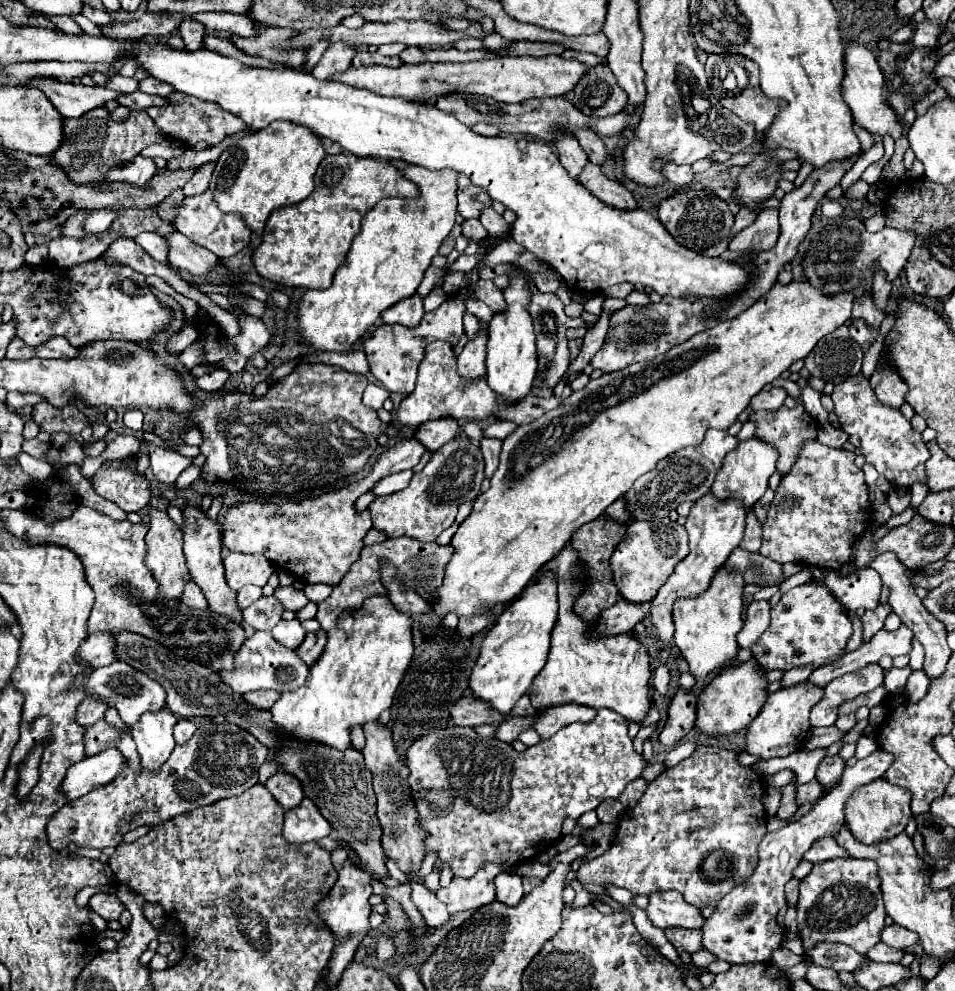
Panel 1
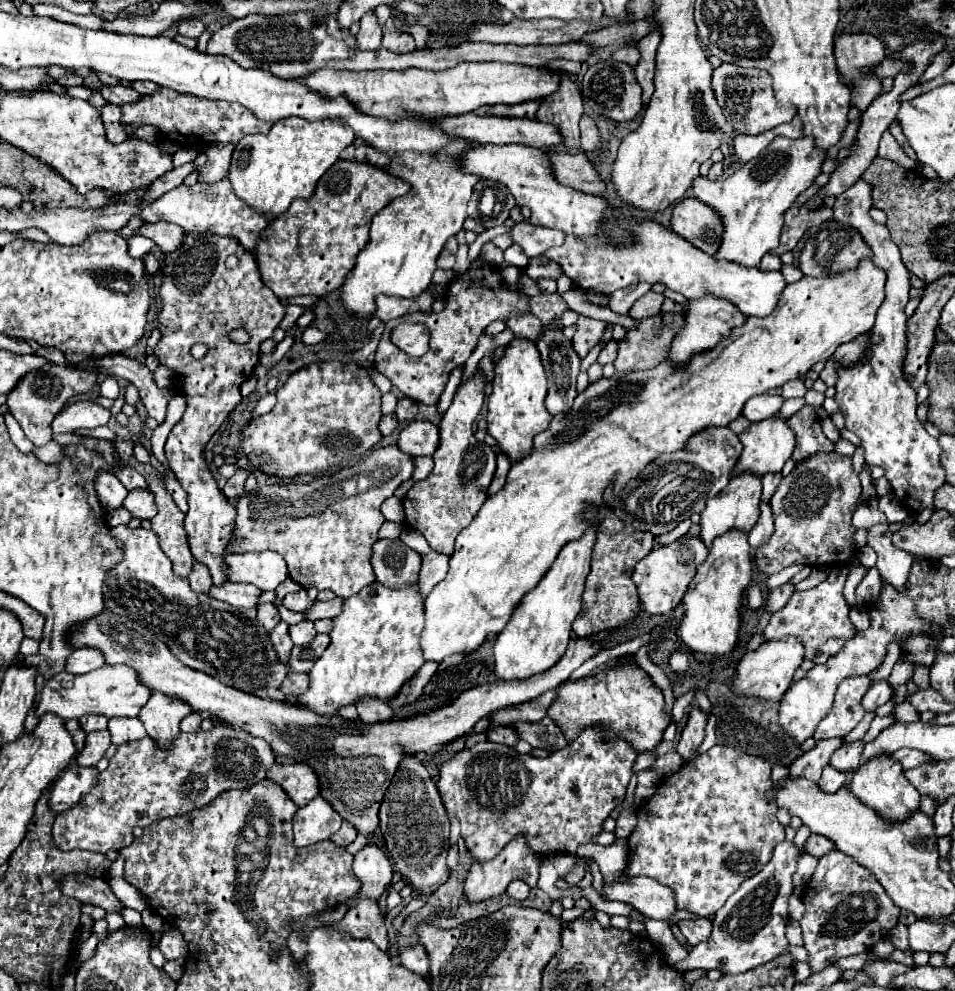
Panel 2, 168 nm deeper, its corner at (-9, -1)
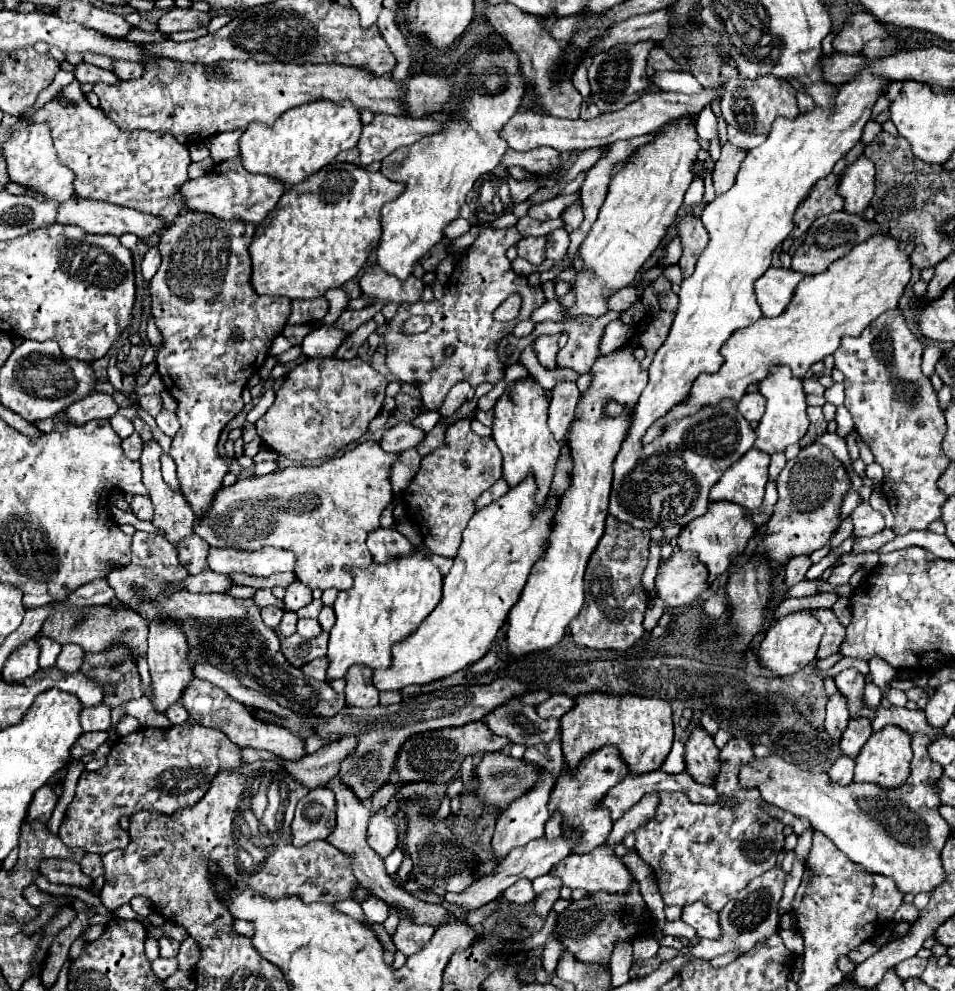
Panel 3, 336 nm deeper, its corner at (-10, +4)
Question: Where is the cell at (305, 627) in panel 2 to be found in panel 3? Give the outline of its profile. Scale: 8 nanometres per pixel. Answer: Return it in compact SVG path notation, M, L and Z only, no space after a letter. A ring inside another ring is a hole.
M299 620L297 622L297 634L303 638L315 638L321 634L321 626L317 620Z

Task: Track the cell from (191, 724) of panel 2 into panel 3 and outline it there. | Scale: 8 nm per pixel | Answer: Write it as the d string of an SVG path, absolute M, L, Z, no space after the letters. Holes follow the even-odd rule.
M173 704L173 708L169 708L167 712L167 718L171 724L185 724L189 720L189 712L183 704Z

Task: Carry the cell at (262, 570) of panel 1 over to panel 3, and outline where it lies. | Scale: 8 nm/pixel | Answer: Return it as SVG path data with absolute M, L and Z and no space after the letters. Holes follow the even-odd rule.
M265 546L257 552L233 550L233 548L211 548L207 556L209 568L221 574L241 572L247 576L267 578L281 572L291 572L295 564L295 556L289 550L279 550Z

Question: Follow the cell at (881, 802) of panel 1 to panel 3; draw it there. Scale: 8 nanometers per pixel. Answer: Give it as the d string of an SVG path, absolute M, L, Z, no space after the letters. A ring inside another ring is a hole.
M885 726L881 732L871 734L867 744L861 748L859 756L855 758L855 776L853 782L871 782L879 788L899 788L909 778L909 764L911 764L911 736L901 732L897 726Z

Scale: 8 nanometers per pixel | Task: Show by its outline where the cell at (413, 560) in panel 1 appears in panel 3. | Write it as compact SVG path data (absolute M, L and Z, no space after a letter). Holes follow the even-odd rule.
M313 600L313 602L309 602L307 606L299 608L299 610L297 610L297 616L299 616L299 618L317 618L319 612L321 612L321 608L323 608L323 602L321 602L321 600Z

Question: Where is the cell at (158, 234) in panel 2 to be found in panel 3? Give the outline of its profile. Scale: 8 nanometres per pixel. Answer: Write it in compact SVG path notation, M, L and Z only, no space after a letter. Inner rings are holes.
M67 200L59 204L59 214L57 214L59 224L75 224L85 228L85 232L93 234L113 234L113 236L123 236L127 232L143 238L151 238L153 234L163 234L167 224L163 218L147 214L147 212L137 212L133 208L109 204L103 200Z

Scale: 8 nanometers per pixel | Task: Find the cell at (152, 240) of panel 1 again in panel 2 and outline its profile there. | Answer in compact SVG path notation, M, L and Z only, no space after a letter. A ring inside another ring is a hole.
M132 235L128 239L128 255L130 257L142 257L152 249L152 243L154 241L150 241L150 239L142 237L142 235Z

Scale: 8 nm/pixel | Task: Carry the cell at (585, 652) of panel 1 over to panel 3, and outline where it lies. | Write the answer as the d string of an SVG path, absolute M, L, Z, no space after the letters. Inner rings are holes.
M585 692L573 698L575 706L561 716L561 742L567 770L575 770L581 758L605 744L615 744L631 774L657 770L673 744L671 706L665 700L637 694L611 696L607 692Z

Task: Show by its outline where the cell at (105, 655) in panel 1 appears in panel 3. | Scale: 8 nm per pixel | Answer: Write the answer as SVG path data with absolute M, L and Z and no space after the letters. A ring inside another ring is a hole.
M65 644L61 654L57 656L57 668L61 668L63 672L77 672L83 664L85 658L85 650L77 648L77 644Z

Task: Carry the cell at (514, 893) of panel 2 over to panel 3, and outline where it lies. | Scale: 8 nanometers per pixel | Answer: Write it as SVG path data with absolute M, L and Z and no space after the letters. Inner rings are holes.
M517 880L513 886L509 886L503 896L509 900L509 902L515 902L515 904L527 904L535 898L535 892L533 892L533 886L529 880Z

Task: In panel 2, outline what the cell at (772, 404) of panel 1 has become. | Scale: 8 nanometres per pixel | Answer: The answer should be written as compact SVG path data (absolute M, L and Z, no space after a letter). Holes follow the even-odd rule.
M756 395L752 399L746 401L744 409L742 409L742 415L748 419L748 421L762 421L762 419L768 419L772 417L780 407L782 407L784 399L780 395Z

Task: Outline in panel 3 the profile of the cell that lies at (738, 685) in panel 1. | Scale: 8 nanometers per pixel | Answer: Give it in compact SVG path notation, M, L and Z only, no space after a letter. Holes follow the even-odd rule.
M809 612L787 614L783 618L779 618L775 622L775 626L771 626L767 630L763 642L759 644L759 650L757 650L759 666L775 672L781 678L791 676L815 660L815 652L817 652L821 636L823 636L823 628L821 628L821 624L817 624L817 620Z

